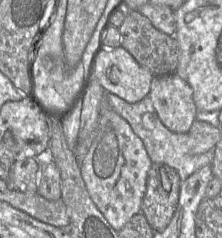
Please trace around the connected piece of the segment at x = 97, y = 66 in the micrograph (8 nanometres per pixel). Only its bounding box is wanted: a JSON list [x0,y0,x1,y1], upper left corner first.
[94,46,154,103]

